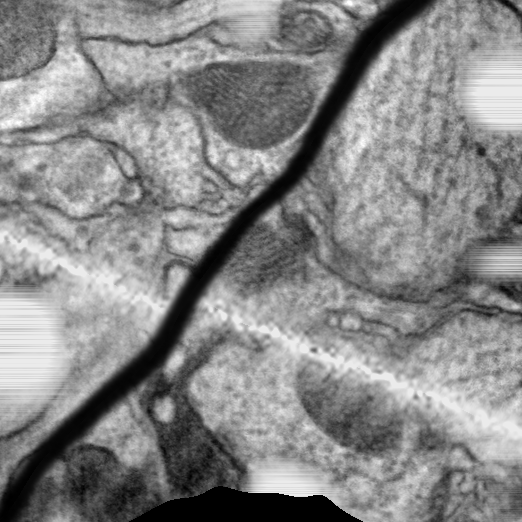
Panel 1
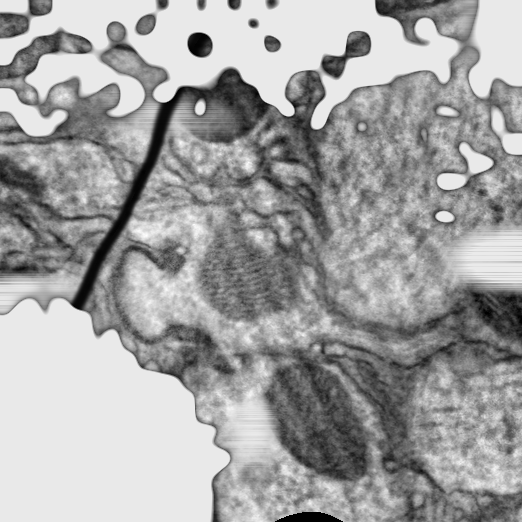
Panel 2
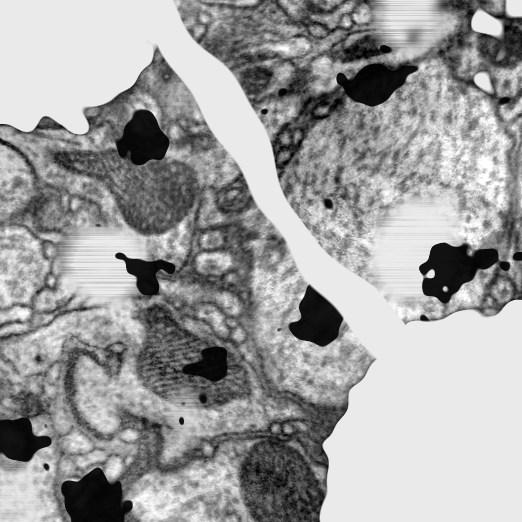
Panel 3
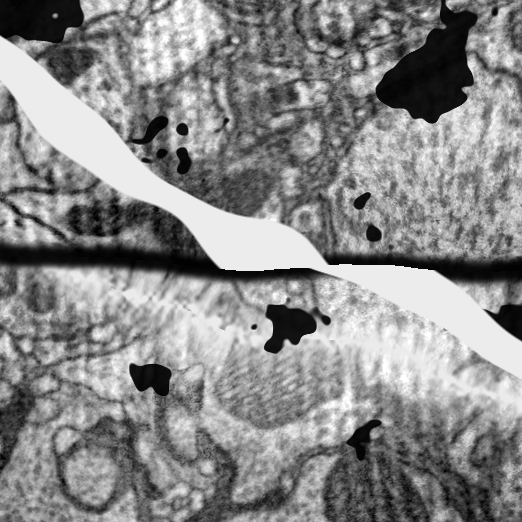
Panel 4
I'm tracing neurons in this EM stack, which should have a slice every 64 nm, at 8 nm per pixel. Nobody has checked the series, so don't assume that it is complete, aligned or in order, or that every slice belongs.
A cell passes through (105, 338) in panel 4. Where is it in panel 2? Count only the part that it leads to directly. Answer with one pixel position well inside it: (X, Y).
(72, 230)

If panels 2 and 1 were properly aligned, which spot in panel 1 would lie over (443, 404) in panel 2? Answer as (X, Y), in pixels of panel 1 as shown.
(459, 373)

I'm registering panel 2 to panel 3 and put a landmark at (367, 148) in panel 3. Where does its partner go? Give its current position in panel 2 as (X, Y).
(408, 95)

